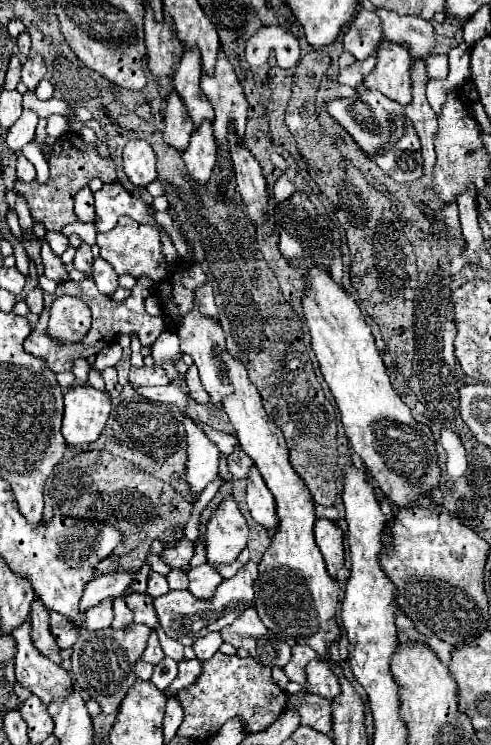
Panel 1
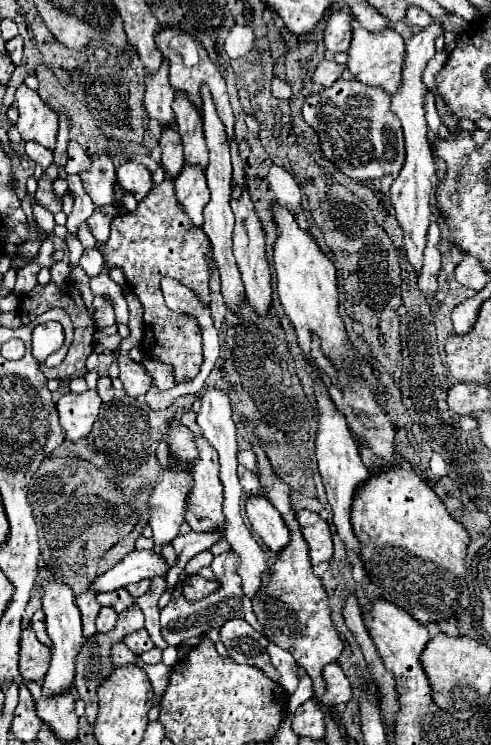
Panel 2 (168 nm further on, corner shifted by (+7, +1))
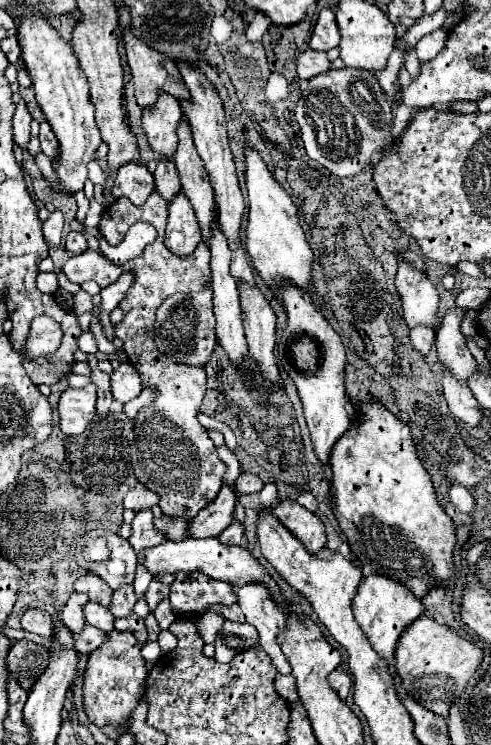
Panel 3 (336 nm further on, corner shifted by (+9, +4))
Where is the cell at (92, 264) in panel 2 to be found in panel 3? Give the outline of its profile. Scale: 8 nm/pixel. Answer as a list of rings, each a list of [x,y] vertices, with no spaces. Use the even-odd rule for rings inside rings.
[[[68,232],[64,250],[68,250],[70,254],[82,254],[86,248],[88,248],[88,244],[80,232]]]

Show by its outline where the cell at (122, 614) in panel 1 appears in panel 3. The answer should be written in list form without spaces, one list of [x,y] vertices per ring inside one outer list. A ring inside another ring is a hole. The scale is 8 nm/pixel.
[[[88,602],[84,606],[84,620],[86,620],[86,624],[92,624],[104,632],[114,630],[114,616],[108,612],[108,608],[104,608],[100,604]]]

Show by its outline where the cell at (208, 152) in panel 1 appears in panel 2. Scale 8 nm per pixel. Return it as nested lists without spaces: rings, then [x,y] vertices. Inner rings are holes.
[[[184,163],[182,173],[174,181],[176,185],[176,199],[192,219],[196,227],[202,227],[202,209],[208,203],[208,185],[204,167]]]

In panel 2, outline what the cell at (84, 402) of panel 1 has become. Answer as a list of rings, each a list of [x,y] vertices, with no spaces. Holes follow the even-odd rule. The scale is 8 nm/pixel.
[[[84,391],[84,393],[64,393],[56,407],[60,415],[60,425],[66,431],[66,439],[78,441],[86,437],[98,417],[102,399],[96,391]]]

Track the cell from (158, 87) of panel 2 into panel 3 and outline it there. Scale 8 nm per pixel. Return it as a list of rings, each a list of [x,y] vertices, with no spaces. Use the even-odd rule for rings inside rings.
[[[160,96],[160,104],[152,112],[142,114],[142,130],[158,158],[174,158],[178,136],[176,128],[182,120],[182,110],[172,96]]]

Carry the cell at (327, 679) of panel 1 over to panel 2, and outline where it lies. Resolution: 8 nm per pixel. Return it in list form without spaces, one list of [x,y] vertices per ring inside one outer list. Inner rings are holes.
[[[330,663],[324,667],[322,677],[324,677],[324,695],[320,697],[320,701],[324,705],[336,707],[342,713],[346,703],[350,701],[350,695],[352,695],[346,675],[342,673],[342,669],[336,663]]]

